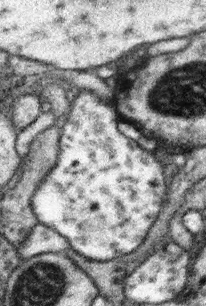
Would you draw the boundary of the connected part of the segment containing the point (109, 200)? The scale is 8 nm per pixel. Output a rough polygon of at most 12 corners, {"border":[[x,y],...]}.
{"border":[[72,98],[39,222],[88,260],[141,251],[170,172]]}

